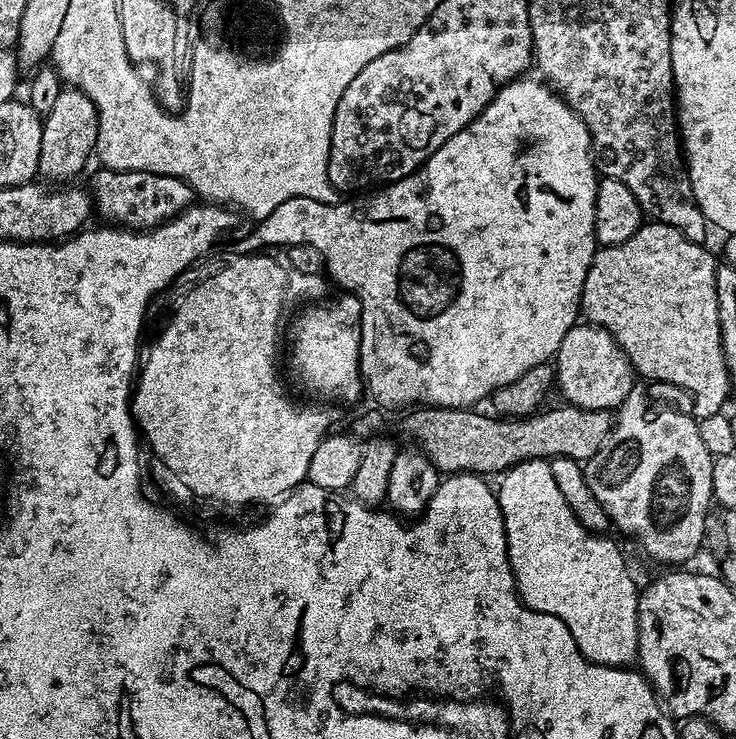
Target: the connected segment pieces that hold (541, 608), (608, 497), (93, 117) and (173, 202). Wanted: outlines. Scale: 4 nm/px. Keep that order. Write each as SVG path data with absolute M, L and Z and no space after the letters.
M534 458L520 462L511 469L507 470L501 477L500 486L497 485L496 493L503 516L503 526L506 530L507 554L510 558L511 570L515 576L516 591L528 608L535 612L550 614L556 616L570 630L574 638L575 645L579 652L587 658L592 664L606 665L609 668L627 667L637 661L639 652L637 650L637 602L639 600L639 589L633 578L630 576L630 570L626 560L618 548L617 544L608 539L607 535L590 532L588 528L582 526L570 510L569 503L562 496L558 484L554 481L554 474L550 471L550 462L543 458Z
M640 386L632 387L627 398L615 409L608 439L583 465L590 494L598 498L615 531L633 536L646 555L668 564L664 566L683 565L680 564L683 560L690 559L703 546L704 535L708 532L708 507L714 504L711 490L714 457L702 443L699 423L684 412L651 400Z
M71 86L61 87L60 93L58 94L58 98L54 98L54 106L50 110L50 114L46 114L42 117L42 150L38 154L38 166L40 167L39 175L43 177L45 181L48 182L72 182L76 175L79 174L80 171L83 170L84 167L88 164L88 159L93 159L96 143L98 142L98 122L100 119L98 118L98 110L94 106L94 102L87 96L84 92L80 91L77 88L73 88Z
M101 167L100 173L90 183L90 191L97 213L105 216L105 221L115 222L128 230L151 230L159 228L168 220L192 207L194 193L182 178L149 172L113 172Z

